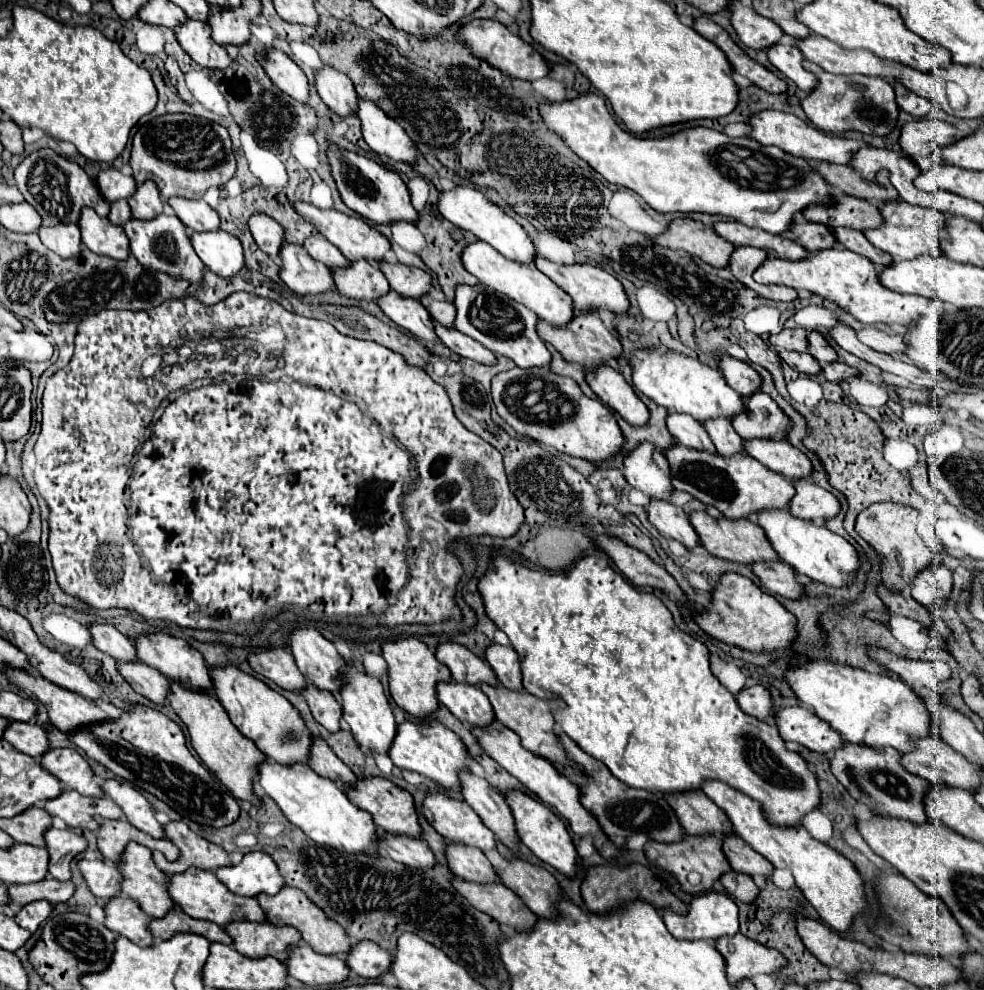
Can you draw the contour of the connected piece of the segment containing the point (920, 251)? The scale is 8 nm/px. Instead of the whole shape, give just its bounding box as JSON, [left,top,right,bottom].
[866,201,946,259]

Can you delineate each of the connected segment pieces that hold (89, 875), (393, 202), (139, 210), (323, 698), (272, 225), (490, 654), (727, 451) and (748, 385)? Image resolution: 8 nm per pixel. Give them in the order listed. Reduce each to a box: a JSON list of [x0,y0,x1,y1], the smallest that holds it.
[[78,859,124,901],[326,143,418,223],[128,181,164,219],[302,683,342,731],[248,213,284,265],[486,643,522,689],[704,417,744,455],[716,355,760,397]]

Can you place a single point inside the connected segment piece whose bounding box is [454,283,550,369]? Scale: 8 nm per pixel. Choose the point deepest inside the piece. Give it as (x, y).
(506, 327)

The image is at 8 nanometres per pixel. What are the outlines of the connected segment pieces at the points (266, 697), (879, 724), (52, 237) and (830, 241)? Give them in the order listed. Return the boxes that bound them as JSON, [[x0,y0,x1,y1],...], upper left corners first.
[[210,665,312,763],[786,659,932,753],[38,223,80,257],[790,223,838,253]]

